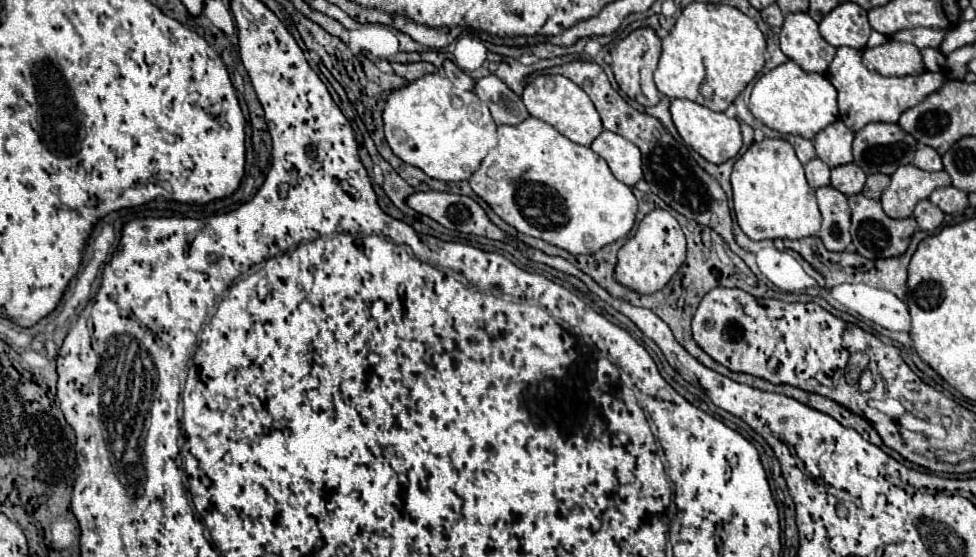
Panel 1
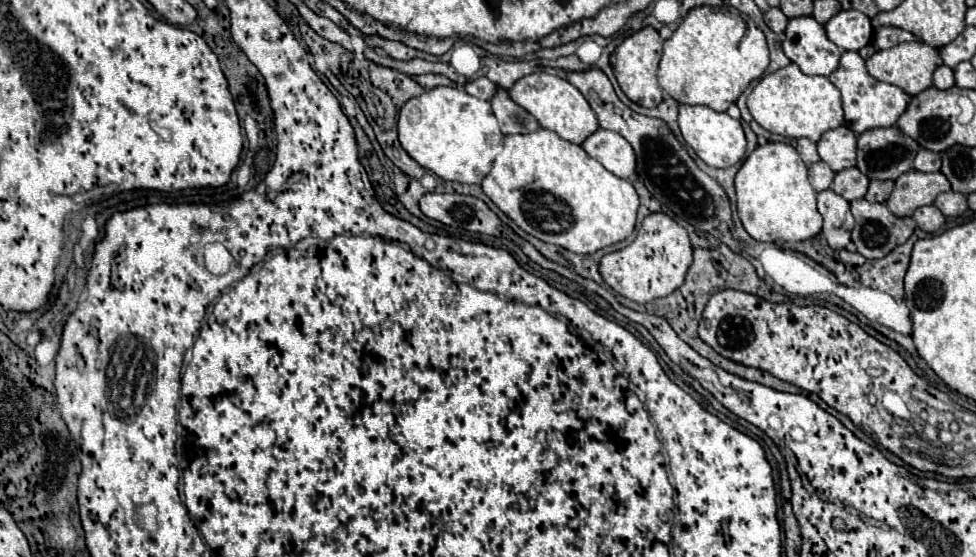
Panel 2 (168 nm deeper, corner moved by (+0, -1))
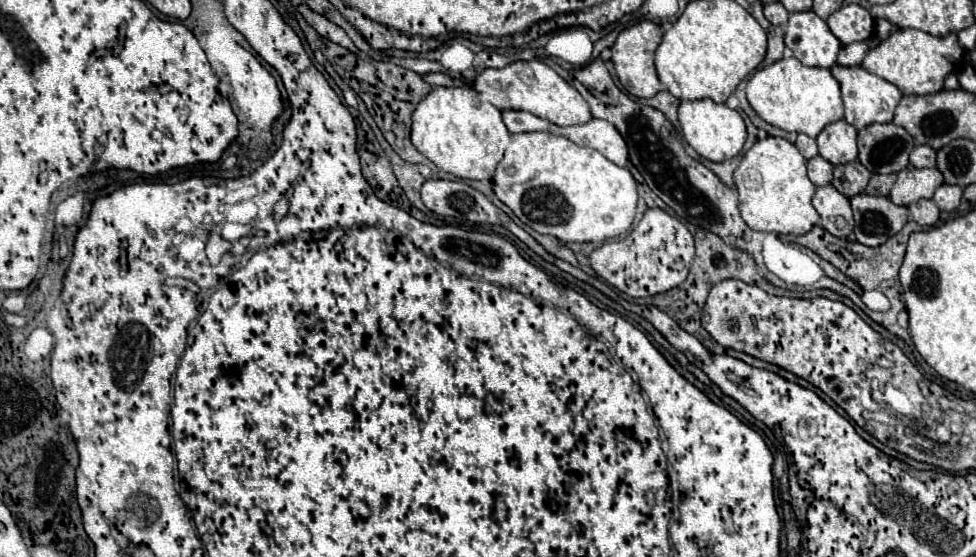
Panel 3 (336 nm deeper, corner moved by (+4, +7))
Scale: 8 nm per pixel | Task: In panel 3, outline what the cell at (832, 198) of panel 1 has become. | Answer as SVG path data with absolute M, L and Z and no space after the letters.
M832 185L818 187L816 195L812 199L812 205L820 215L822 229L826 229L834 237L848 237L850 235L850 231L854 227L850 201L842 193L834 191Z

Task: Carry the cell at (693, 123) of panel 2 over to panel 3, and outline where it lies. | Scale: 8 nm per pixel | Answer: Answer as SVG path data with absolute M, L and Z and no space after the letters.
M712 99L682 101L678 107L678 121L682 127L684 139L690 143L690 147L694 147L694 151L700 157L716 163L736 157L742 151L747 138L746 125L740 113L728 109L726 105L718 105Z

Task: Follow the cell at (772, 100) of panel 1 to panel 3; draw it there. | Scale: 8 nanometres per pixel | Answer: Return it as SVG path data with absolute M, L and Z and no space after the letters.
M796 57L780 59L755 71L746 85L746 97L752 109L766 123L784 131L804 133L808 137L816 137L828 123L840 121L844 117L840 85L832 77L830 69L806 67Z

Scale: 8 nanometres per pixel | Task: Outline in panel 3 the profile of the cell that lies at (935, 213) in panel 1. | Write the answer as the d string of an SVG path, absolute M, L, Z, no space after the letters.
M920 199L912 205L908 205L912 219L921 226L934 226L939 220L940 209L932 199Z

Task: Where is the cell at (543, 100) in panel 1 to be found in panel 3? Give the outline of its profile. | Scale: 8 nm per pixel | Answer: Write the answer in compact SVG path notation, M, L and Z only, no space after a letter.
M516 61L506 65L504 69L486 69L469 85L459 87L470 87L476 89L478 95L482 95L484 101L492 103L498 109L518 109L518 111L530 111L536 117L548 119L554 125L568 127L568 125L582 125L592 119L588 103L582 99L582 95L564 81L554 69L544 65L542 61Z

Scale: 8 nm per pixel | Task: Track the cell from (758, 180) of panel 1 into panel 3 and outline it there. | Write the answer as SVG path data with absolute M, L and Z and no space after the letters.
M766 137L756 141L736 167L734 183L738 191L738 209L750 229L804 235L818 225L818 213L812 207L816 185L806 177L806 159L788 139Z

